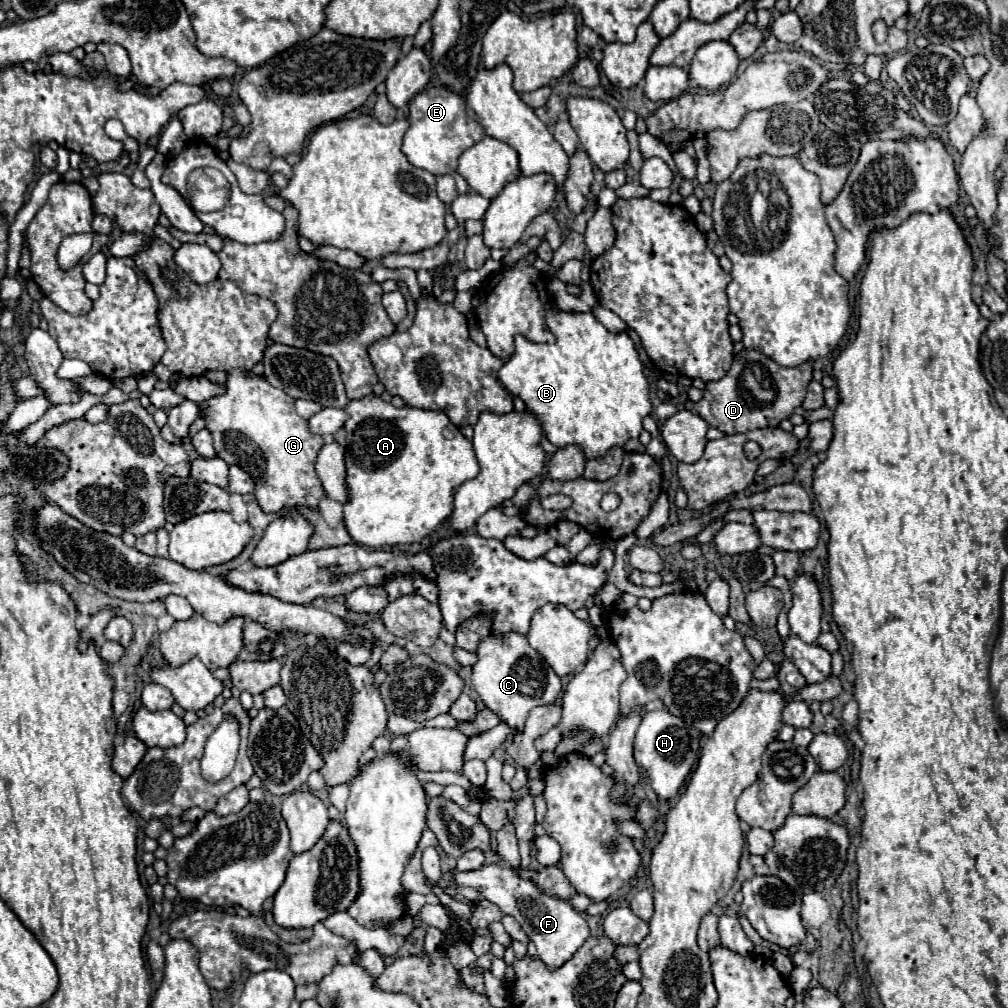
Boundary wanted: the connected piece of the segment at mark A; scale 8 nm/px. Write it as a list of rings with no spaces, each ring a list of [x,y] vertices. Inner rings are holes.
[[[364,396],[360,400],[350,400],[346,406],[348,412],[348,422],[344,424],[346,428],[346,492],[348,492],[348,500],[344,502],[344,524],[348,534],[352,536],[352,540],[360,546],[368,546],[368,548],[380,548],[380,546],[400,546],[400,544],[412,544],[412,542],[420,542],[424,540],[442,520],[446,520],[452,514],[452,500],[454,500],[454,492],[456,488],[466,482],[472,480],[480,468],[478,468],[478,460],[476,454],[472,450],[472,442],[466,440],[460,430],[448,420],[448,416],[444,412],[438,410],[424,410],[424,408],[412,408],[412,406],[404,406],[404,408],[394,408],[392,404],[384,402],[380,396]]]

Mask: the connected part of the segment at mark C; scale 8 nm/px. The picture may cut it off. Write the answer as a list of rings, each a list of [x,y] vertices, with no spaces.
[[[490,634],[478,646],[478,662],[472,666],[472,684],[480,696],[480,700],[500,716],[508,726],[522,730],[528,718],[528,712],[536,706],[554,704],[562,692],[560,678],[556,672],[540,660],[540,654],[528,644],[522,634],[508,634],[506,638]]]

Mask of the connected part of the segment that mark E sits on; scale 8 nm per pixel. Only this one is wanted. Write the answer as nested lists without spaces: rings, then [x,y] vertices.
[[[444,86],[426,88],[420,94],[416,94],[410,102],[408,122],[410,128],[404,136],[402,152],[412,166],[428,170],[434,176],[454,174],[460,154],[486,136],[484,128],[466,114],[464,98],[450,92]]]

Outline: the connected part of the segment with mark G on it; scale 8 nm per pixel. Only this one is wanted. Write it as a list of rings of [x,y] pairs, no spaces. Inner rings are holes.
[[[232,370],[228,372],[228,380],[224,384],[226,384],[226,394],[210,398],[206,410],[206,428],[214,438],[216,454],[228,464],[236,464],[244,468],[248,476],[252,476],[256,502],[266,514],[284,512],[288,508],[298,508],[298,506],[318,510],[318,504],[326,496],[326,492],[316,476],[314,462],[318,450],[324,446],[324,438],[312,434],[308,422],[296,414],[294,398],[290,398],[284,390],[268,384],[262,376],[250,378],[242,370]]]

